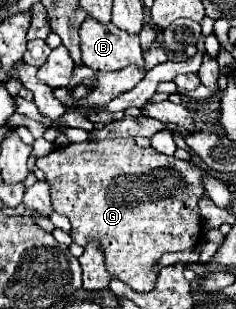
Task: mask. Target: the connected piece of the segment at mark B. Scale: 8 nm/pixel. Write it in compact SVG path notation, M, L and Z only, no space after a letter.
M90 17L80 27L80 49L84 65L98 71L144 65L142 47L136 35L128 35L112 23L102 25Z

